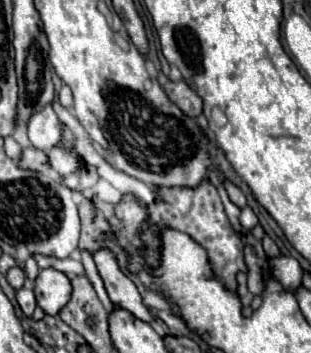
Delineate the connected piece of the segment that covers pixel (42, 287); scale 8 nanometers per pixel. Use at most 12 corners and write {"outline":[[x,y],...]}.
{"outline":[[42,268],[34,294],[56,316],[70,300],[70,278]]}

